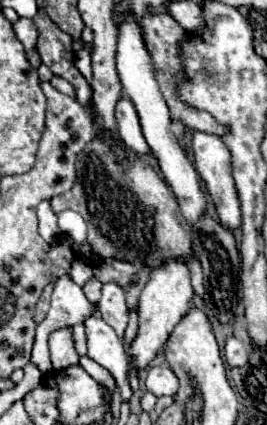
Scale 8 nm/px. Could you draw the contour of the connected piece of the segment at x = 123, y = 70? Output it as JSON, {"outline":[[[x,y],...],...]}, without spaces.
{"outline":[[[126,17],[124,23],[118,27],[118,49],[116,49],[116,67],[118,67],[118,75],[122,81],[122,93],[124,97],[128,97],[140,117],[140,125],[144,131],[144,137],[152,149],[152,155],[158,159],[162,175],[166,179],[166,183],[172,187],[180,211],[184,215],[184,219],[188,223],[196,223],[202,213],[206,211],[206,197],[204,197],[204,189],[200,183],[200,177],[196,173],[196,169],[192,167],[192,163],[186,159],[186,153],[182,151],[182,147],[178,145],[178,139],[172,131],[172,121],[170,121],[170,111],[164,103],[164,97],[160,95],[156,77],[152,73],[152,63],[150,63],[150,53],[146,51],[144,39],[142,39],[142,31],[138,27],[138,21],[134,17]]]}

